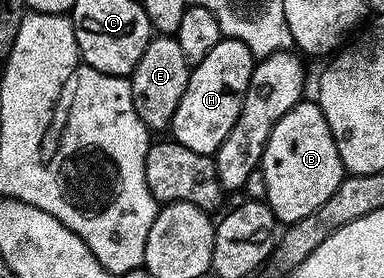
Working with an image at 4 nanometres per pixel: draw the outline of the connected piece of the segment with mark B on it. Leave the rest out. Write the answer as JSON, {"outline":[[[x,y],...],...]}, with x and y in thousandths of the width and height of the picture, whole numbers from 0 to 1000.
{"outline":[[[781,367],[763,381],[763,396],[753,396],[753,410],[742,410],[721,453],[711,453],[680,594],[695,673],[690,730],[711,755],[719,795],[737,813],[815,770],[836,727],[857,727],[857,698],[878,683],[898,629],[893,586],[878,554],[878,511],[867,511],[846,410],[828,371],[799,371]]]}

